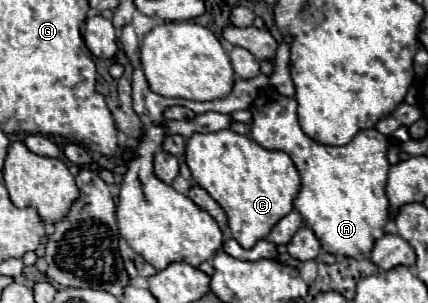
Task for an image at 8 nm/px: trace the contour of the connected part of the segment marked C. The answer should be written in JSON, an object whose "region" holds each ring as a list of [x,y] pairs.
{"region":[[[231,130],[211,134],[197,132],[187,140],[185,162],[193,180],[225,210],[231,234],[243,248],[253,248],[257,240],[265,238],[271,228],[293,210],[301,176],[291,158],[281,150],[267,150],[249,136]]]}

